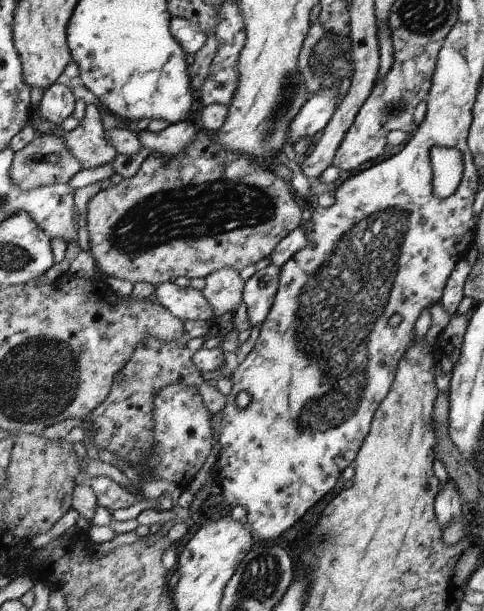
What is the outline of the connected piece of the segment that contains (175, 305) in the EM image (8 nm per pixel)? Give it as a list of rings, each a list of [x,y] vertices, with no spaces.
[[[164,282],[155,287],[158,303],[167,307],[182,321],[202,319],[212,321],[216,311],[204,294],[191,286],[180,287],[174,282]]]

